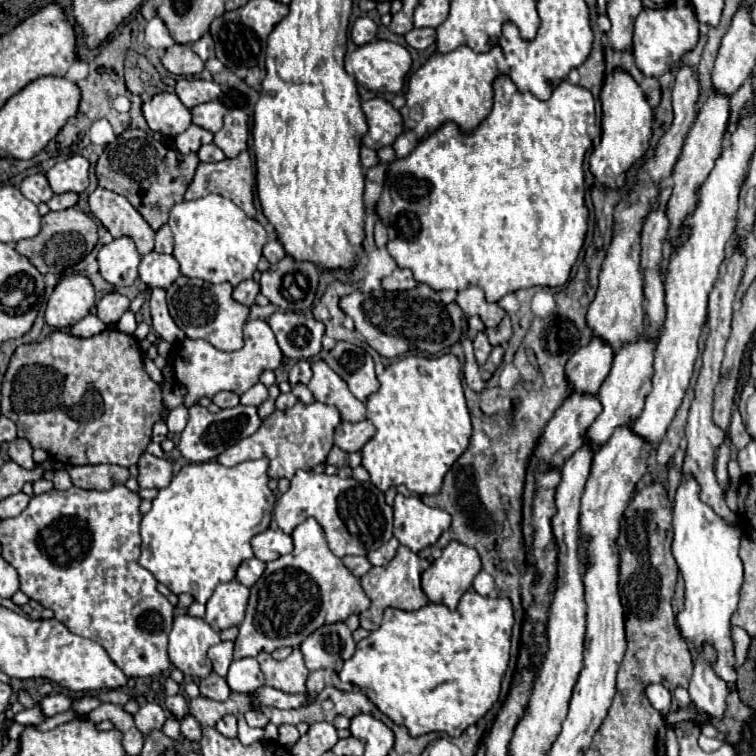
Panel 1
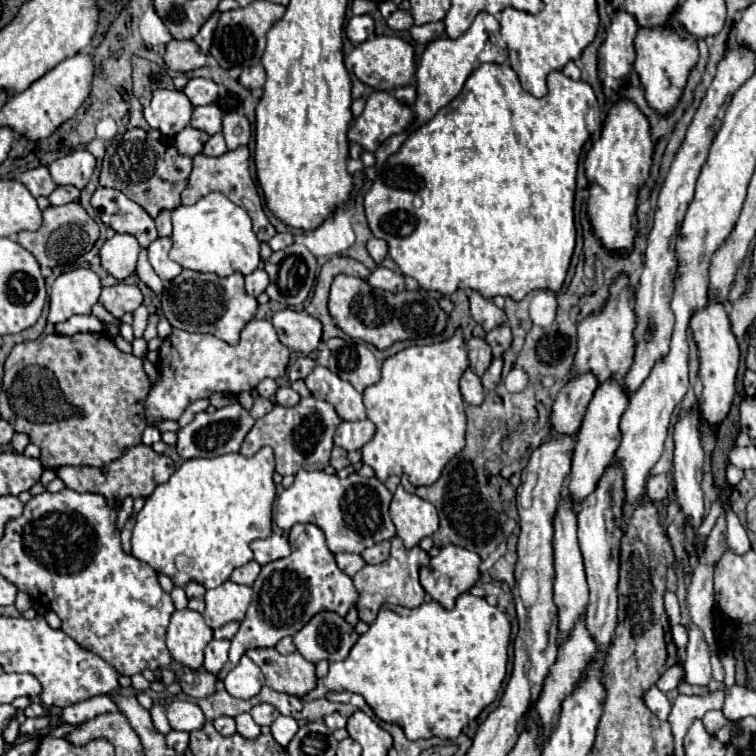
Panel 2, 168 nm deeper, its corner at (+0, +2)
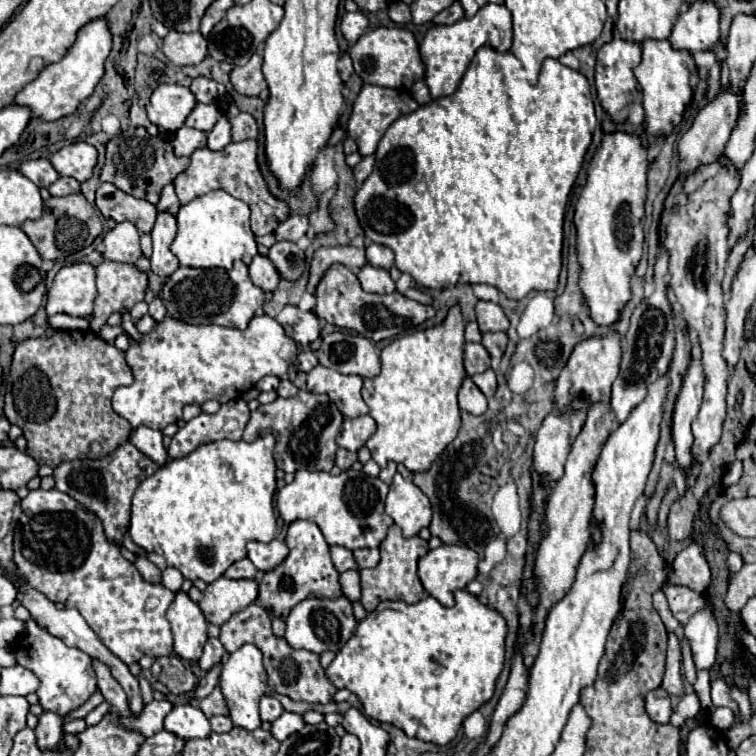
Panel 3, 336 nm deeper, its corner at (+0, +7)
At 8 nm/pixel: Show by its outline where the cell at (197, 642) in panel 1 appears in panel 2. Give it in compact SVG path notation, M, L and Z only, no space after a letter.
M189 608L173 612L167 628L167 648L179 664L191 670L201 668L203 648L211 640L213 640L213 630L205 624L199 612L193 612Z

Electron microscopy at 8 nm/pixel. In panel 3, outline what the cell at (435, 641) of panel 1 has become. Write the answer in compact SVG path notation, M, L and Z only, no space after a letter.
M465 589L455 591L455 605L451 609L433 597L425 597L415 605L383 601L357 623L351 639L337 653L331 667L327 667L327 675L337 689L349 689L357 695L369 717L393 723L403 729L407 737L447 745L457 735L463 719L491 699L495 679L503 669L505 633L505 619Z

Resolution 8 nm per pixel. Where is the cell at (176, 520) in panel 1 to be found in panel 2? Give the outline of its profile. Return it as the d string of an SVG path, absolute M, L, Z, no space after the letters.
M267 446L251 458L241 454L225 454L217 458L191 458L183 462L165 484L155 488L143 510L137 514L137 524L131 536L131 554L137 560L147 562L159 574L169 576L175 586L185 588L189 582L199 582L205 588L221 586L229 580L237 566L253 560L249 542L271 534L271 510L275 502L273 472L273 450Z

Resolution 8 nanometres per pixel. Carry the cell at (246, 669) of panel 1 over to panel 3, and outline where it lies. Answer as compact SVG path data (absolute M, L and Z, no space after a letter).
M247 643L229 655L229 659L223 663L223 669L219 675L219 687L227 701L227 709L229 709L229 717L233 721L233 725L243 727L247 731L255 731L257 727L261 727L257 705L259 705L259 699L267 691L267 673L261 663L261 653L255 645Z

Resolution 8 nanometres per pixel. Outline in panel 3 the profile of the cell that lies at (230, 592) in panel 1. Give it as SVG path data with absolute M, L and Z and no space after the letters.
M219 577L205 591L199 607L205 619L213 625L223 625L237 611L257 601L257 581L253 579L225 579Z

